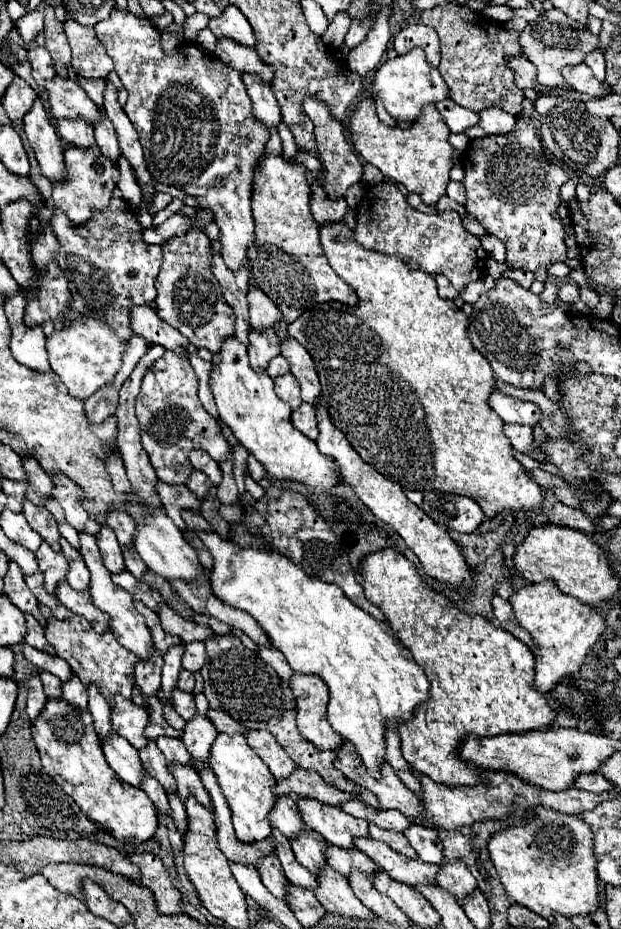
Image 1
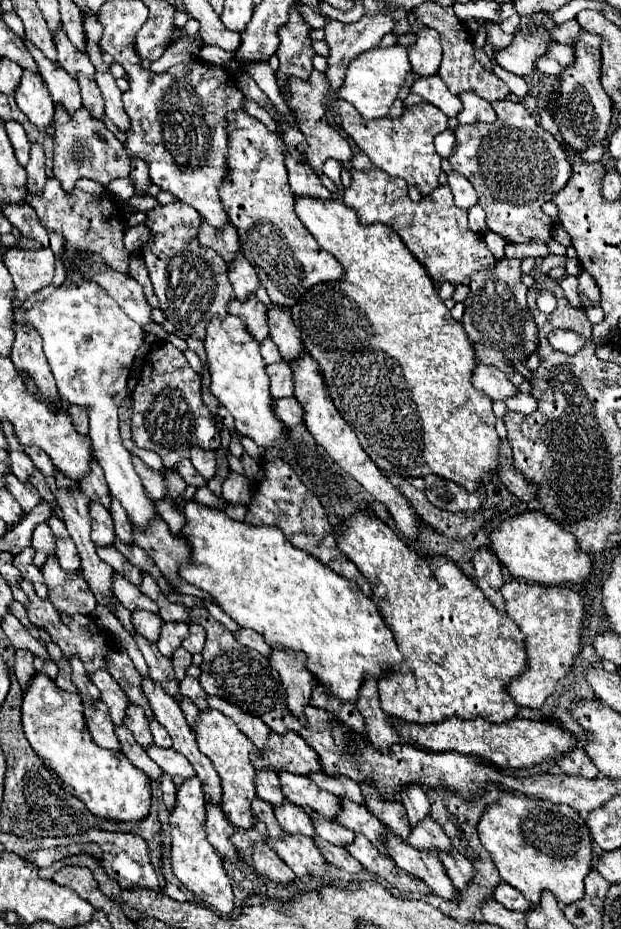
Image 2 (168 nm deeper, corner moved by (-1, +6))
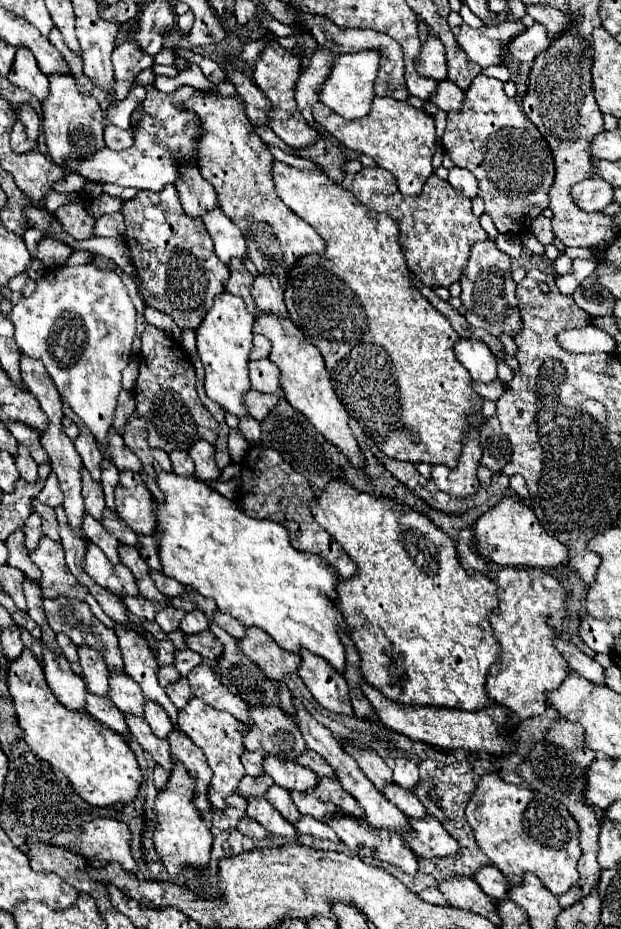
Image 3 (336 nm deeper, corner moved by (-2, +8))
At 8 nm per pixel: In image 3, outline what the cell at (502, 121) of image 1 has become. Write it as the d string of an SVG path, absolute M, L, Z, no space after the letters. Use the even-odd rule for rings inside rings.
M441 80L437 96L433 96L433 102L445 112L459 112L465 104L465 92L451 80Z

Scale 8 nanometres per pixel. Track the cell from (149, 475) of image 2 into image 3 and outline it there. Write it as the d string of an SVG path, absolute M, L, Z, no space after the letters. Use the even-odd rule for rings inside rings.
M115 430L109 434L109 458L119 470L131 470L137 474L143 472L141 460L125 446L123 438Z

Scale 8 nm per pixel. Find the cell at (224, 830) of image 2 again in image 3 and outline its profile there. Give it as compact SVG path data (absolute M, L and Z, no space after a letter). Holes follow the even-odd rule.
M171 732L169 736L169 746L171 746L171 756L173 756L173 762L181 762L189 772L191 776L195 778L195 786L197 786L197 796L195 796L195 808L199 814L211 810L211 804L209 804L209 784L211 784L211 778L213 778L213 772L207 764L207 758L205 754L201 752L201 748L197 748L185 734L181 732Z

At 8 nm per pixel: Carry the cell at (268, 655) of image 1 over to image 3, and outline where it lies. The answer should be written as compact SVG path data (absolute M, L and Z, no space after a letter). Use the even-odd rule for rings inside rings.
M217 612L217 614L215 614L215 622L217 622L217 624L219 624L227 634L231 634L231 636L237 638L237 640L241 640L241 636L245 634L245 626L243 626L239 620L231 618L229 614Z

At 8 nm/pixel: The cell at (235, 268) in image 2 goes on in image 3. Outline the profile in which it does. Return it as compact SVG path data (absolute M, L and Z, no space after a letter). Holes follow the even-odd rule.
M213 212L213 216L205 216L205 226L215 242L215 254L223 264L231 264L233 258L245 262L247 260L247 246L237 226L221 212Z

